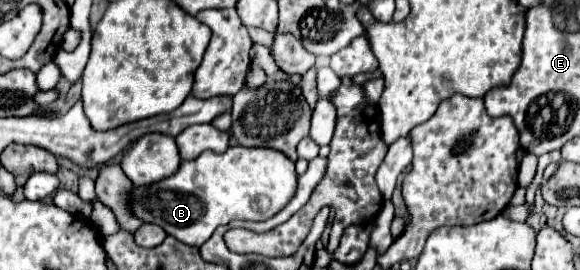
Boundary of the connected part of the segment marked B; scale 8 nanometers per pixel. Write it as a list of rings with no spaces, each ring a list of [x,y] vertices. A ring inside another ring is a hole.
[[[232,145],[226,153],[206,151],[194,161],[184,161],[180,169],[150,187],[134,187],[134,215],[144,223],[160,225],[168,235],[186,245],[200,247],[220,225],[234,219],[266,221],[274,217],[294,197],[298,175],[294,161],[270,147]]]

